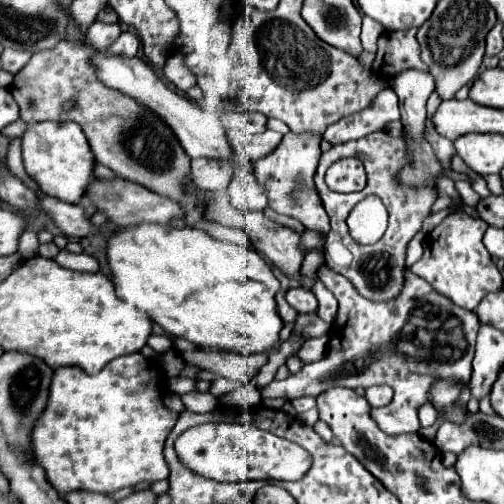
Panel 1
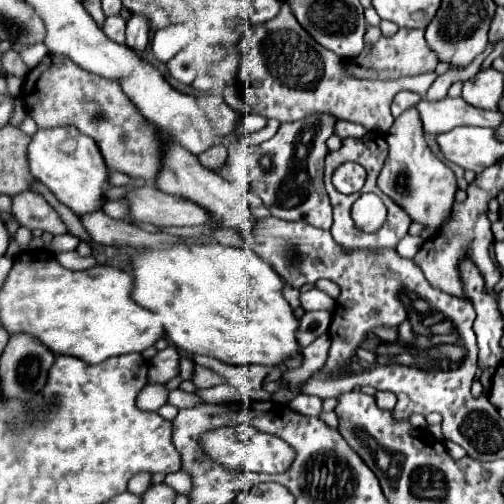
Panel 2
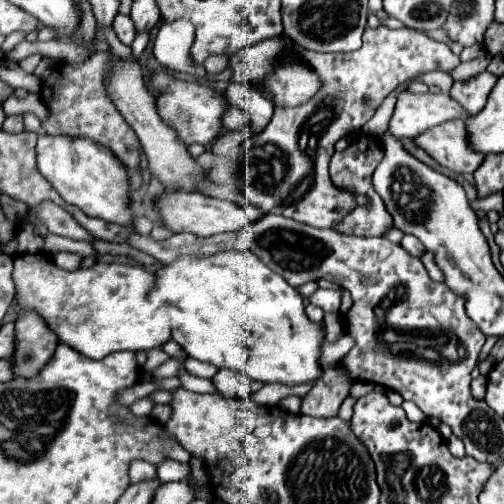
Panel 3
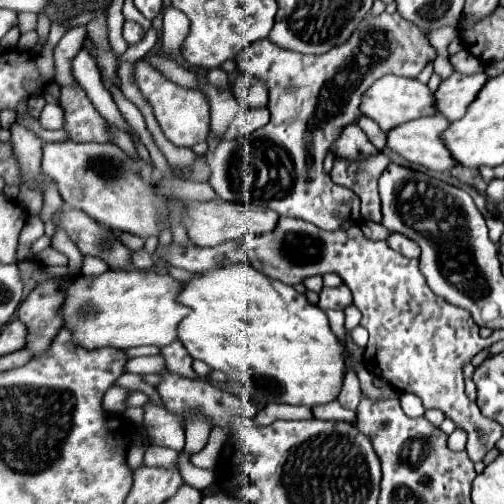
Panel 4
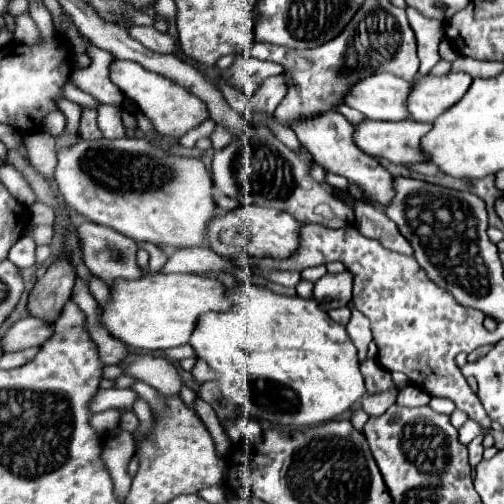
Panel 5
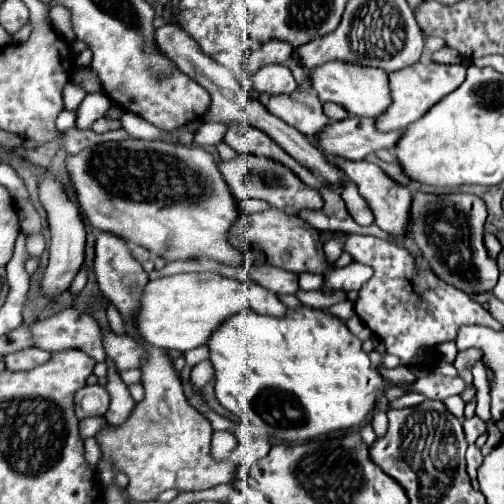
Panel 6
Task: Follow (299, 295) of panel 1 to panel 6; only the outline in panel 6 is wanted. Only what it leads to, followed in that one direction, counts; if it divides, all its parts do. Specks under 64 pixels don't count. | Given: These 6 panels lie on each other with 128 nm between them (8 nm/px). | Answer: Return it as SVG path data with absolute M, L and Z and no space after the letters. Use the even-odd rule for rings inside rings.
M352 262L344 268L336 268L336 272L328 272L326 276L326 290L360 290L370 278L374 276L374 270L366 264L360 262Z

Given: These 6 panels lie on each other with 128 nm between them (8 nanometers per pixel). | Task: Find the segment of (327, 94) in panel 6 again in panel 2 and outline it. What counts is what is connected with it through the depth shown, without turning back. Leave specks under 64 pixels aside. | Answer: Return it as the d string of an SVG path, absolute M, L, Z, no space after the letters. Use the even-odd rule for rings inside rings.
M444 98L440 102L420 100L420 104L416 104L416 110L426 134L442 134L456 126L496 128L496 124L502 122L502 116L498 112L474 108L462 98Z

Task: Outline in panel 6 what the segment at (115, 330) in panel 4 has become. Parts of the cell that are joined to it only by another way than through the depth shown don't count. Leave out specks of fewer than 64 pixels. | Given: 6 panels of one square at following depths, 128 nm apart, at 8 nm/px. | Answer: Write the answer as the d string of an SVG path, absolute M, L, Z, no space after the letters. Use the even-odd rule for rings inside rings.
M186 272L172 274L166 278L150 280L140 298L138 312L138 332L152 346L188 352L192 348L204 346L212 332L230 316L252 308L266 316L286 316L288 306L278 300L278 294L256 284L242 282L238 278L226 278L218 272Z

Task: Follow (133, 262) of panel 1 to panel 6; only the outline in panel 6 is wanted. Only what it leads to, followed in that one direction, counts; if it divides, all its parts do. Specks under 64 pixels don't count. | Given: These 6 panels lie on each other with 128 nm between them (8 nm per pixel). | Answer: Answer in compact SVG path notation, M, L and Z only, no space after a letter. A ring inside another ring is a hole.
M252 308L224 320L208 340L210 362L216 370L216 398L232 414L248 420L260 436L270 442L302 444L334 432L348 432L364 426L376 408L384 380L372 366L368 354L342 320L314 308L288 310L284 318L262 316Z

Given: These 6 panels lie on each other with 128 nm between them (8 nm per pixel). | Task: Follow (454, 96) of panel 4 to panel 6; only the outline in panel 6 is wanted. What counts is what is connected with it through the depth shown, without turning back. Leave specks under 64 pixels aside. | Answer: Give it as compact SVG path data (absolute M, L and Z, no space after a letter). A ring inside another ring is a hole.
M416 62L412 66L400 68L396 72L388 72L390 82L390 106L376 118L376 128L380 132L392 132L392 130L404 130L414 120L422 118L426 110L430 110L438 100L442 100L446 94L456 90L466 78L466 66L464 64L438 64L438 62Z

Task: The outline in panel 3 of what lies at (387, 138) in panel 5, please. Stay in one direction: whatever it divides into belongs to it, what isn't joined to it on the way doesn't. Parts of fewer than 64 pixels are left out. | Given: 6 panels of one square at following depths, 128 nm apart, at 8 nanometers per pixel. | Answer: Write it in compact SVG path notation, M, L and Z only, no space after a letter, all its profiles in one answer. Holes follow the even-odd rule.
M448 120L436 128L428 128L420 132L414 142L440 166L450 168L452 172L474 172L484 160L478 152L470 152L468 142L464 140L462 120Z

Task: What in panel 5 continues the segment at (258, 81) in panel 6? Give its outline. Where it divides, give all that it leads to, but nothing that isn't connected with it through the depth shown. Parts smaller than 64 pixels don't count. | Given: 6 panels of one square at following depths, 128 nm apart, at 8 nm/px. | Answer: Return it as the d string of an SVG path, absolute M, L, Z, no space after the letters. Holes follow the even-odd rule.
M276 74L276 76L270 76L266 78L260 88L254 92L254 96L250 98L250 102L260 108L260 110L266 110L266 112L274 112L276 106L280 104L280 100L286 96L288 92L288 82L286 82L286 76L284 74Z

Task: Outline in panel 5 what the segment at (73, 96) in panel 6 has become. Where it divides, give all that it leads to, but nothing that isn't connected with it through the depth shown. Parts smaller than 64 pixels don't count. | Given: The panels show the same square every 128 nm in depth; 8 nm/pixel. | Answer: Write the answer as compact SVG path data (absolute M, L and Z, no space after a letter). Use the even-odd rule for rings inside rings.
M58 98L56 100L59 110L66 116L66 132L76 132L78 124L80 124L80 116L82 116L82 108L66 98Z

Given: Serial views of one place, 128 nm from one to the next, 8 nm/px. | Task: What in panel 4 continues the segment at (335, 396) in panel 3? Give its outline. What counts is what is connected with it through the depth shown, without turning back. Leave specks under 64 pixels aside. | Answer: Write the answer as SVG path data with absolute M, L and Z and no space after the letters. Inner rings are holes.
M338 402L336 404L326 404L324 408L318 408L312 414L316 418L322 418L322 420L346 420L346 422L352 422L352 424L356 422L356 412L342 408Z

